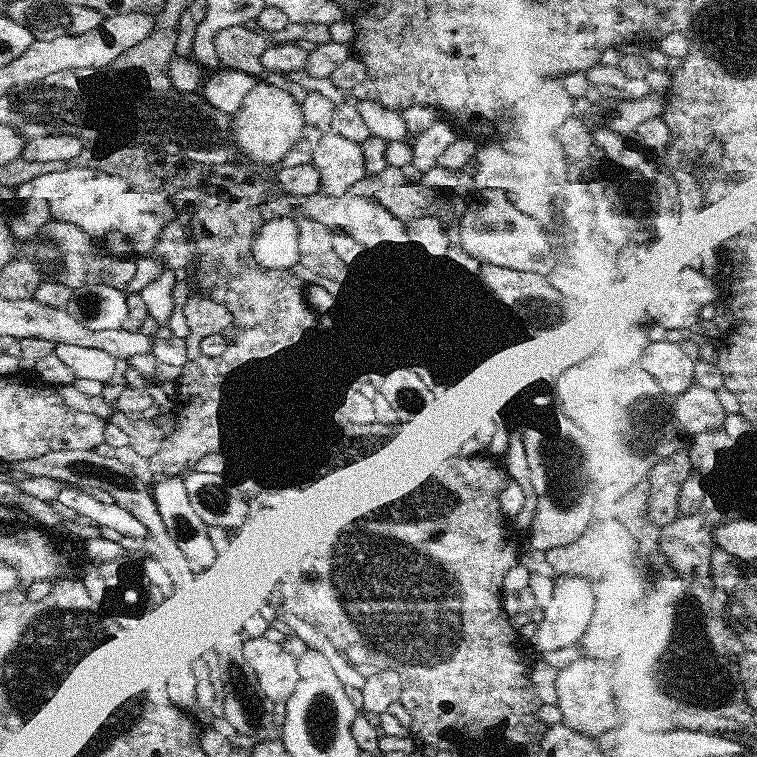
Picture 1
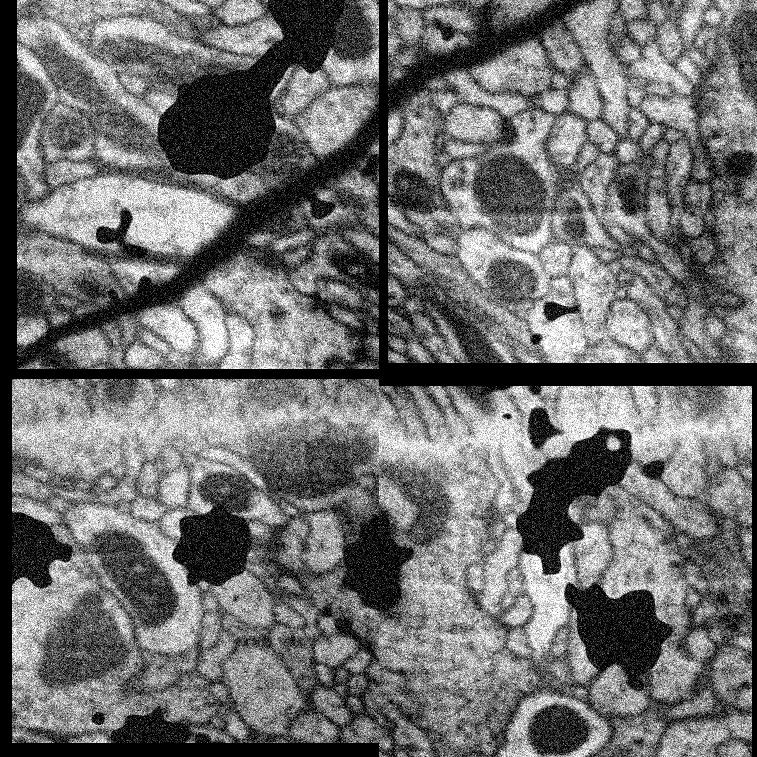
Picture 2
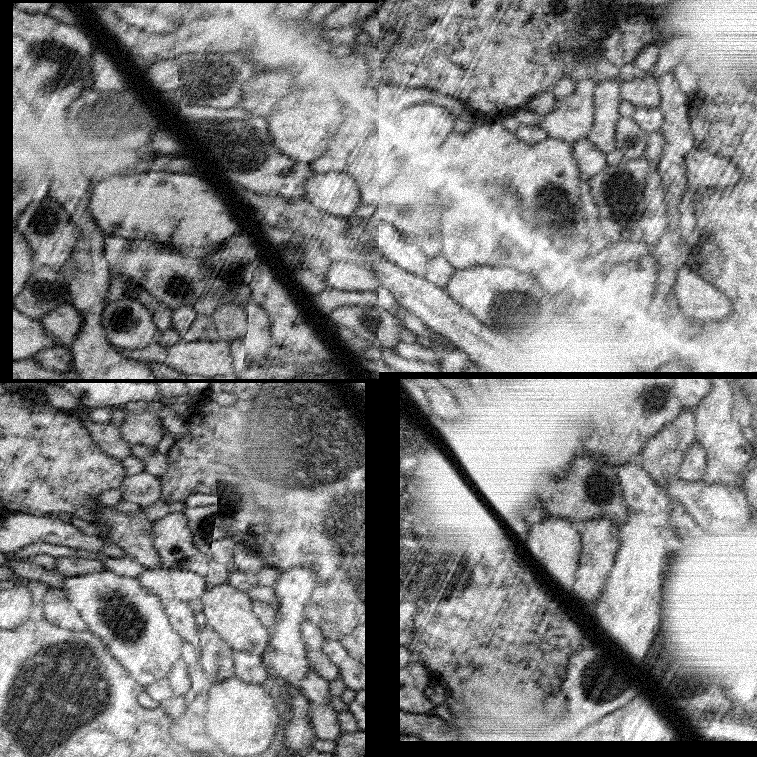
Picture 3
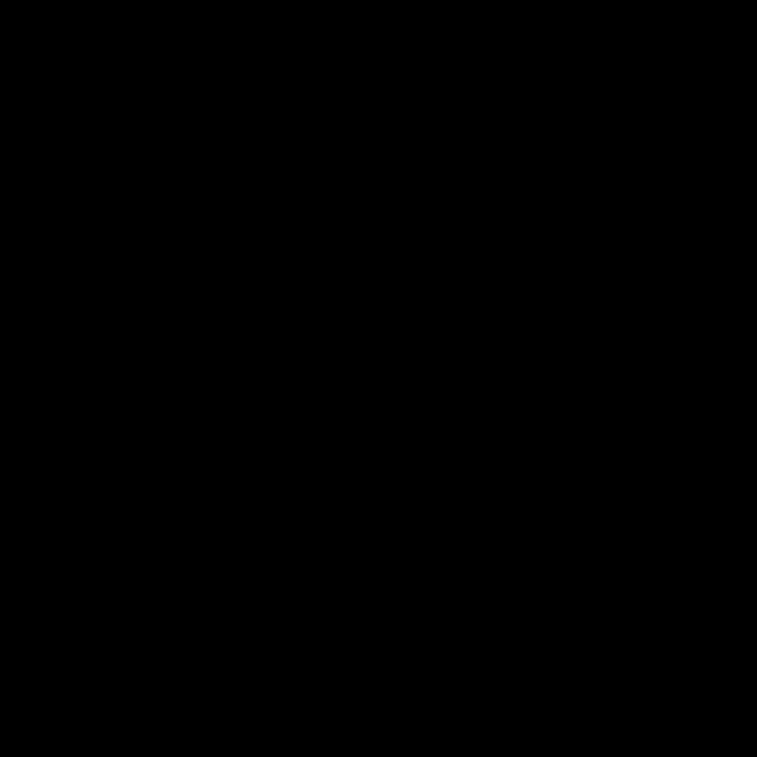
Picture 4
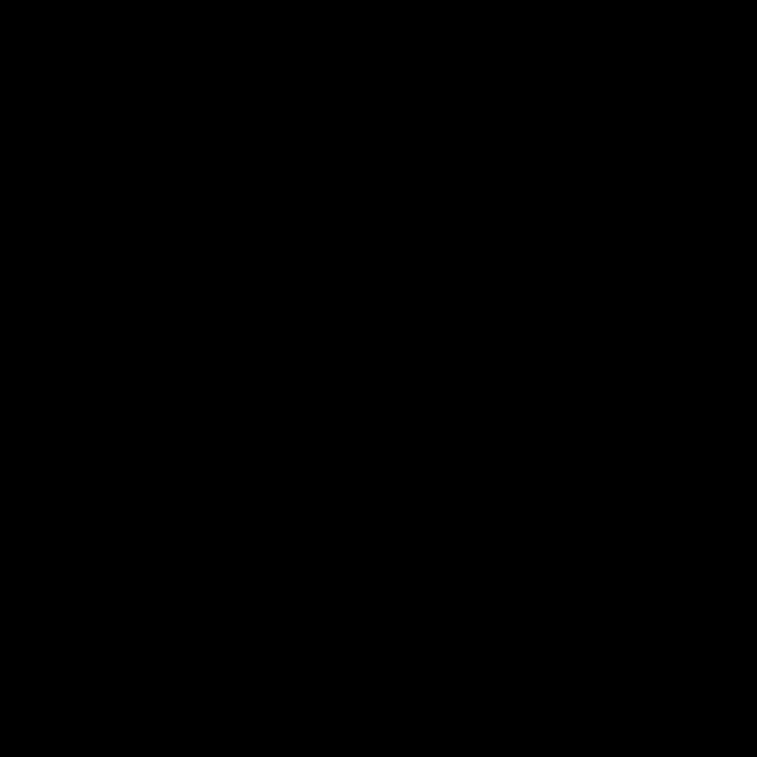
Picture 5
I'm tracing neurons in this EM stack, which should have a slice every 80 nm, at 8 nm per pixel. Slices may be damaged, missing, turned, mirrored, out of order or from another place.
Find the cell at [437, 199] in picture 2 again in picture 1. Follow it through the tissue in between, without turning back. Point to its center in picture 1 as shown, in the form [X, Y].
[409, 197]

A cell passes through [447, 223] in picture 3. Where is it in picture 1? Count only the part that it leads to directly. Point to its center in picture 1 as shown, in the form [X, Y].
[493, 230]

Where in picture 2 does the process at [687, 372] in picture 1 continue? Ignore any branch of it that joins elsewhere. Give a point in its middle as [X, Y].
[626, 322]

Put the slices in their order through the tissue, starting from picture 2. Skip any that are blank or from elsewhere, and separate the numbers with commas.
2, 3, 1

